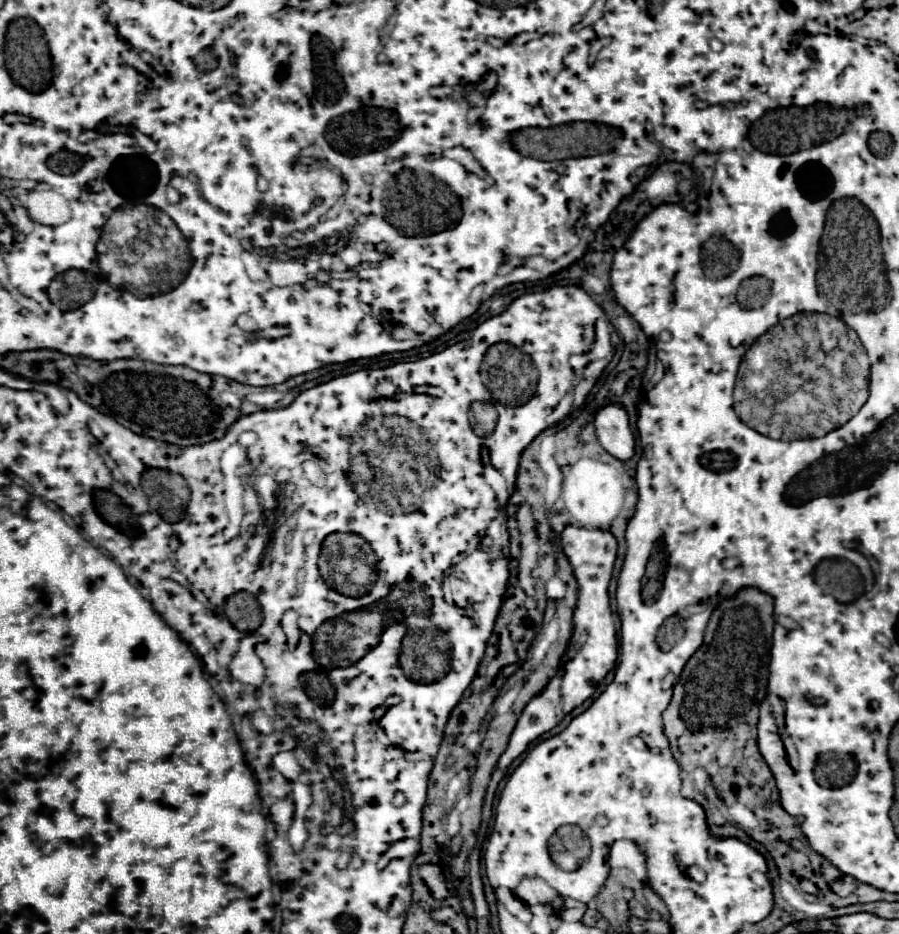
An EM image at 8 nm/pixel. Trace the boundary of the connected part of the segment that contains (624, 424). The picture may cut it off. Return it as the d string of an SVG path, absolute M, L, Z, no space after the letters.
M609 403L595 415L595 435L601 447L617 459L635 455L635 437L629 427L629 415L621 403Z

